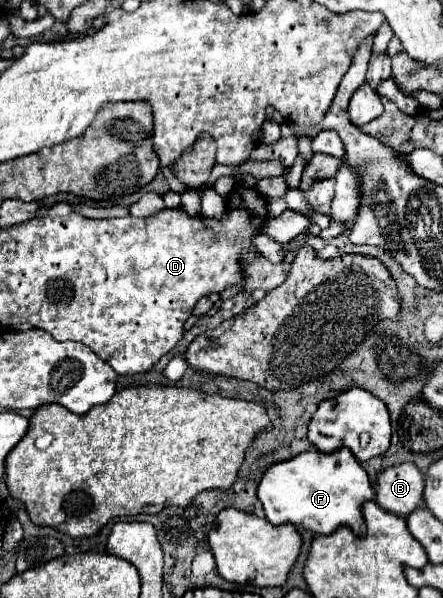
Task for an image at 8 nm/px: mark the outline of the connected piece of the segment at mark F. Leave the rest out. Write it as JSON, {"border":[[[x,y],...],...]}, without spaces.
{"border":[[[346,447],[336,453],[332,451],[332,455],[310,449],[292,459],[268,465],[258,483],[258,499],[264,505],[266,519],[274,525],[304,525],[308,531],[320,535],[330,535],[336,527],[348,525],[362,537],[366,533],[362,505],[374,499],[374,489],[366,471]]]}

